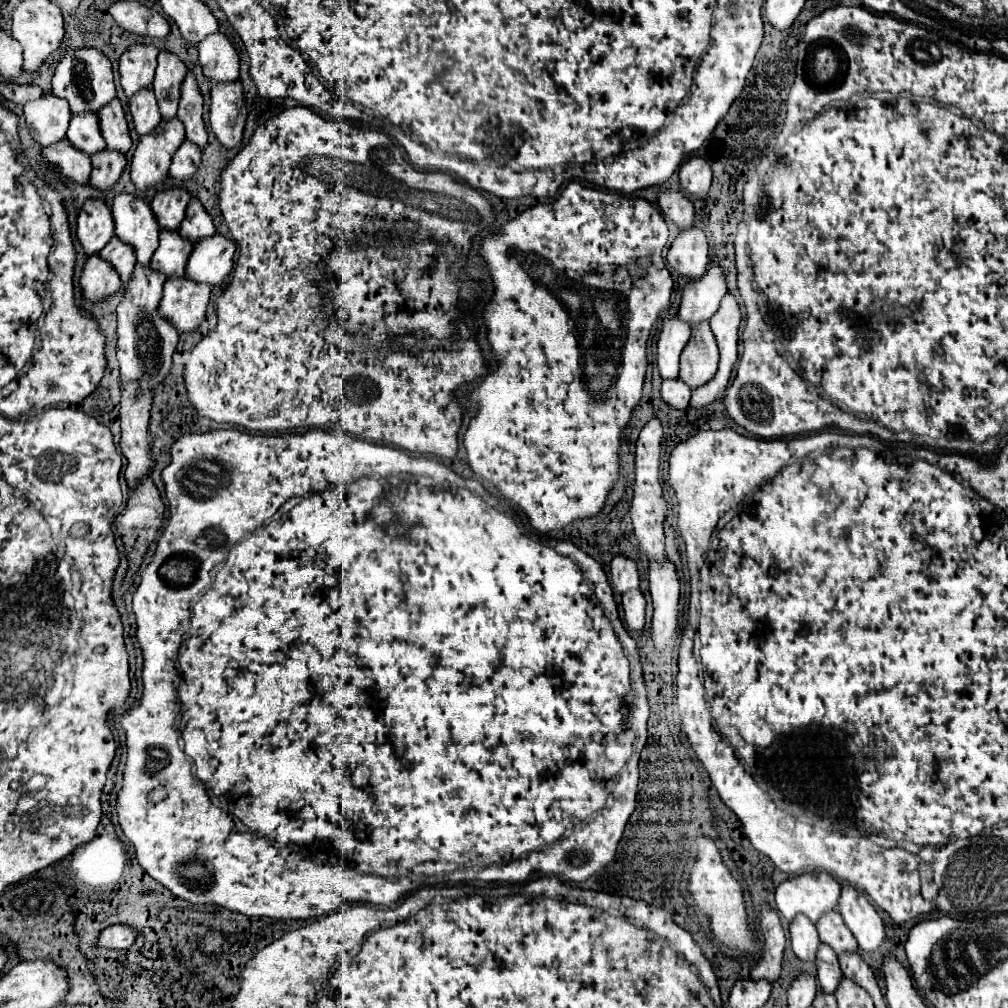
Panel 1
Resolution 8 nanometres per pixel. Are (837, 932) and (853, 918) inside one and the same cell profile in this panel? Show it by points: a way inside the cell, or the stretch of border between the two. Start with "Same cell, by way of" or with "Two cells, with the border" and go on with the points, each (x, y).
Two cells, with the border (838, 910), (844, 924), (846, 924), (854, 938), (856, 938), (860, 952)

